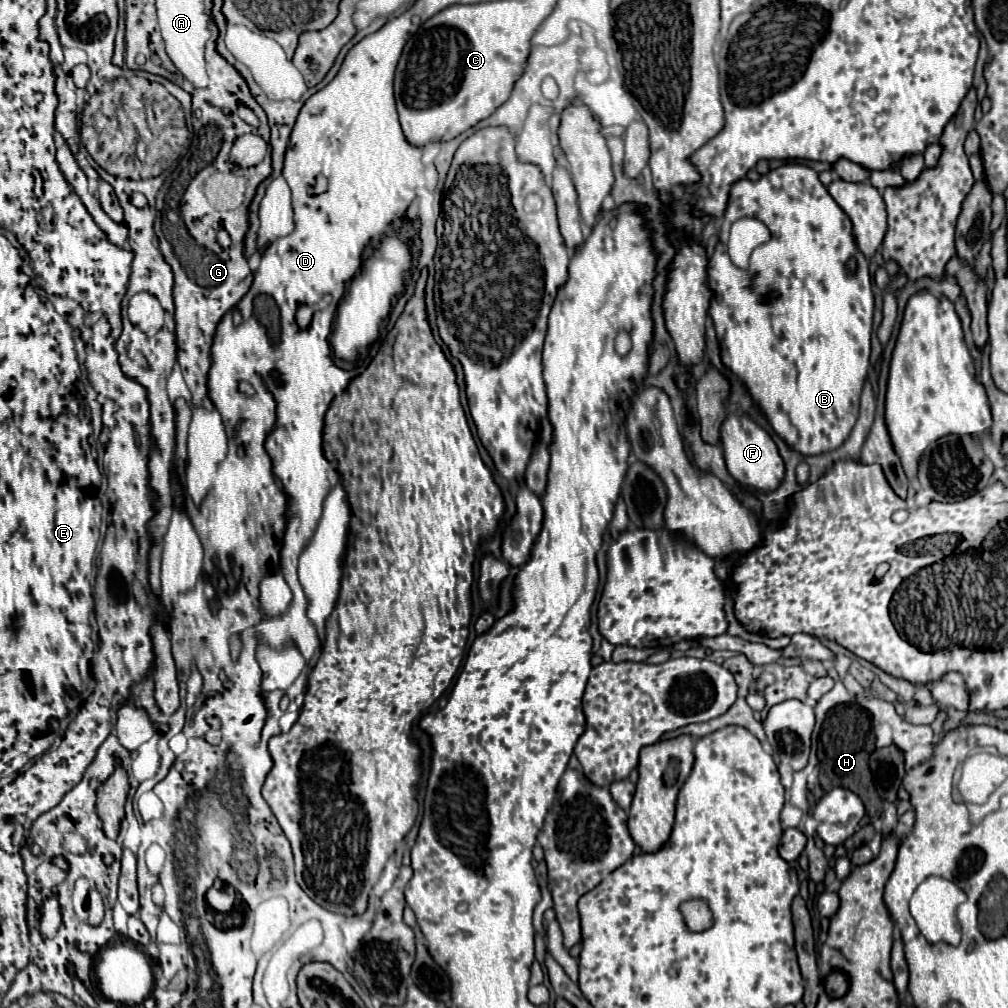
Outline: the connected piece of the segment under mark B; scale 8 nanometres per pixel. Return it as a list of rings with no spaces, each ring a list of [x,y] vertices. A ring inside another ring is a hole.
[[[785,163],[765,175],[761,175],[757,181],[749,181],[749,179],[739,179],[731,185],[729,191],[729,201],[727,201],[727,209],[725,209],[725,217],[721,223],[721,231],[719,231],[719,243],[715,247],[713,257],[709,259],[707,265],[707,287],[711,289],[713,297],[711,297],[711,307],[709,307],[709,315],[713,319],[717,339],[721,343],[721,359],[727,365],[727,369],[731,373],[735,373],[747,387],[749,387],[749,395],[753,397],[755,405],[759,407],[759,411],[767,417],[767,421],[771,423],[773,431],[793,449],[799,451],[801,455],[821,455],[827,451],[837,449],[851,433],[857,415],[859,415],[859,395],[867,377],[867,369],[869,369],[869,353],[871,353],[871,335],[873,326],[874,313],[874,295],[871,291],[871,275],[869,273],[869,261],[857,249],[855,237],[853,237],[853,225],[851,219],[847,217],[847,213],[835,203],[835,199],[829,195],[827,187],[819,181],[817,173],[813,169],[809,169],[807,165],[799,165],[799,163]],[[743,217],[751,217],[751,219],[759,219],[761,223],[767,225],[771,239],[763,245],[759,245],[753,251],[753,259],[747,271],[739,269],[733,265],[733,261],[727,255],[727,237],[729,237],[729,229],[737,219]],[[849,257],[854,257],[858,262],[858,269],[854,273],[847,273],[845,263]]]

